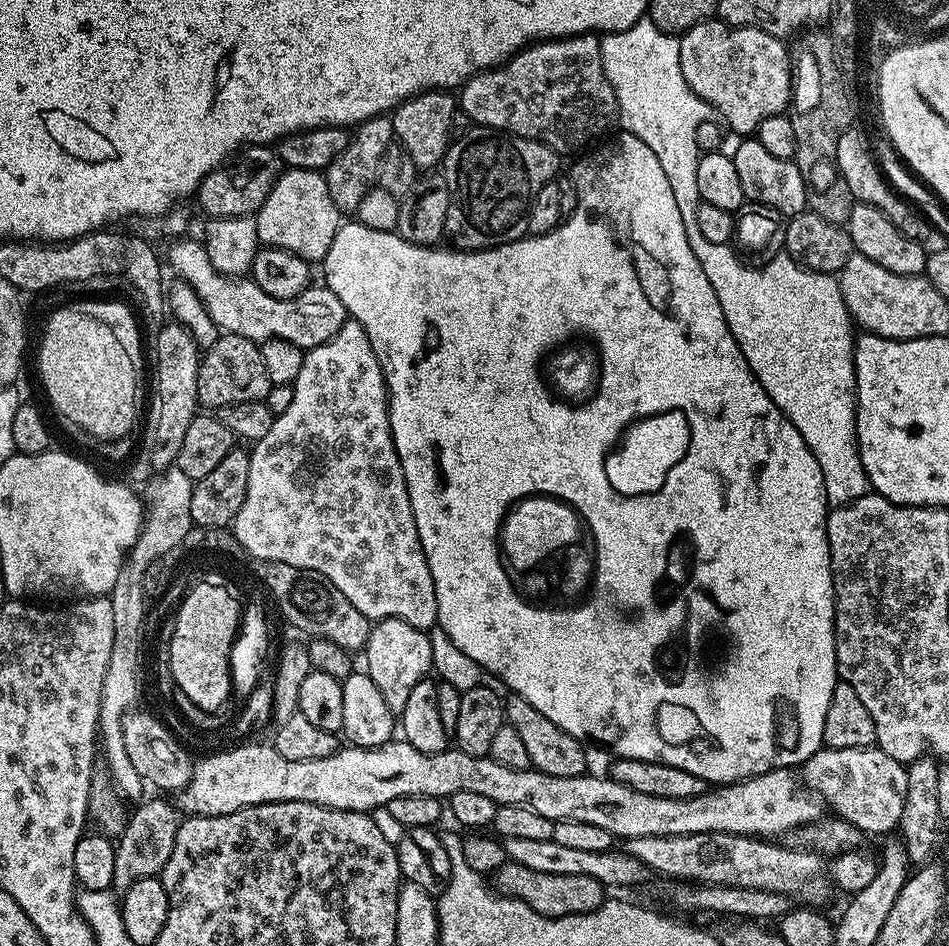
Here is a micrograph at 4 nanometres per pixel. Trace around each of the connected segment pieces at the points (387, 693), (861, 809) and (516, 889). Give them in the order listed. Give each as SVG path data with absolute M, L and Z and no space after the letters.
M398 618L378 620L372 624L372 632L362 649L363 656L368 663L368 677L372 679L374 686L378 686L378 690L382 690L382 698L393 714L399 714L403 710L410 699L410 690L414 690L414 686L418 686L418 682L433 671L429 633Z
M873 746L842 750L821 747L819 752L815 752L802 765L802 780L829 809L836 810L835 815L839 819L850 821L869 837L884 838L900 827L900 819L906 806L908 770L881 748Z
M511 862L503 864L495 872L494 888L499 895L520 900L543 916L573 916L597 912L606 899L605 885L594 878L586 878L586 874L542 874L538 870L530 870L527 866Z

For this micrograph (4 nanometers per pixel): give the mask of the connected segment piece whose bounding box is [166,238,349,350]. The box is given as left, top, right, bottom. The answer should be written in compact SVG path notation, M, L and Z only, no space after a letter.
M180 238L173 243L176 245L169 250L168 260L166 256L167 267L172 267L177 277L193 288L221 333L238 334L257 342L285 340L307 350L334 338L334 334L342 330L345 320L349 319L346 306L342 306L338 294L326 286L309 286L294 298L270 298L270 294L265 294L251 278L223 276L216 272L203 243L199 239L186 239Z

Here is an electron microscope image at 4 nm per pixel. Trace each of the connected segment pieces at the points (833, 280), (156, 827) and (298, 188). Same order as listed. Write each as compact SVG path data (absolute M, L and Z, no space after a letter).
M645 18L634 22L634 26L630 26L621 32L609 32L601 35L600 53L602 54L602 70L606 70L606 78L610 82L610 86L614 86L618 120L621 125L624 123L622 125L623 131L642 138L642 142L646 142L646 146L650 146L650 150L654 150L655 156L658 157L658 163L662 166L662 170L670 182L670 190L674 190L674 199L678 202L678 210L682 213L682 226L686 226L686 238L690 242L690 250L694 250L694 258L698 258L698 262L702 262L702 270L705 272L706 278L710 278L710 286L714 286L714 294L718 294L718 302L722 302L722 314L730 326L730 334L734 334L734 338L738 342L750 370L756 375L758 382L774 402L774 406L778 406L778 410L782 410L782 414L792 423L794 430L798 430L798 434L802 434L806 446L810 446L810 454L814 454L814 458L818 458L818 466L822 466L822 482L826 482L826 498L829 505L832 508L844 508L848 504L853 504L858 498L869 495L868 475L862 466L862 458L856 441L856 346L854 343L854 331L852 332L854 324L848 315L846 302L840 293L839 279L830 272L815 272L805 268L804 265L799 264L797 260L792 259L787 254L773 255L771 258L765 259L768 261L761 268L751 268L750 265L743 264L736 257L737 249L732 244L709 242L700 233L698 230L698 206L702 201L698 194L698 162L702 154L698 150L697 135L698 126L702 126L702 122L710 119L710 109L705 100L698 98L698 94L694 94L694 90L690 90L686 78L682 78L680 42L673 33L658 30L658 26L654 26L652 20Z
M148 800L145 804L142 803L136 804L138 806L133 810L132 817L130 812L115 841L112 888L120 894L130 890L130 886L134 886L134 882L142 878L159 877L166 862L170 862L170 853L174 851L174 838L178 838L182 816L175 803L167 804L164 800Z
M289 168L281 172L280 177L274 182L266 202L262 202L262 206L254 214L254 219L263 247L281 248L303 260L322 262L330 250L330 242L334 242L334 234L340 229L342 214L338 206L334 206L334 198L330 198L330 186L326 186L324 172Z

